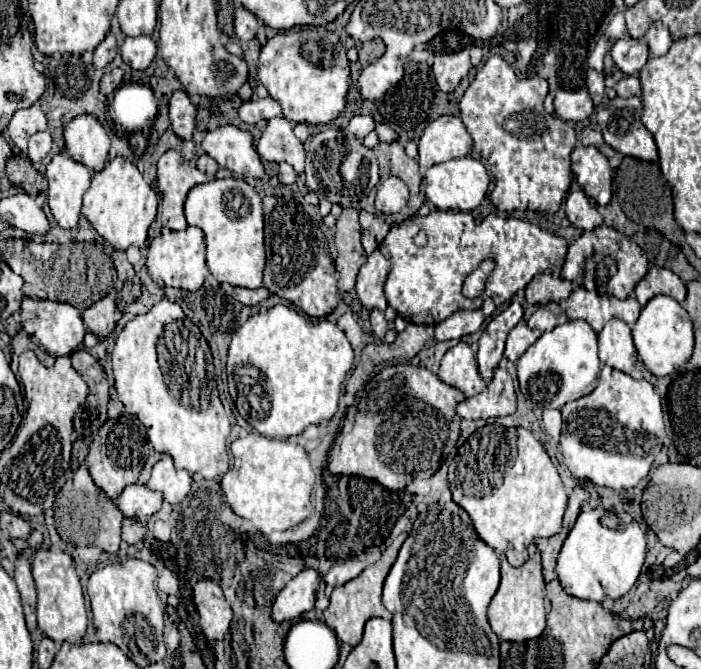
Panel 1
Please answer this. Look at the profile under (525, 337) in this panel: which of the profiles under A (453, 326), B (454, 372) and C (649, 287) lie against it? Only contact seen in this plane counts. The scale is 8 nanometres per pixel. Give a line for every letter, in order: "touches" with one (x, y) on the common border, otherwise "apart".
A: apart
B: apart
C: apart

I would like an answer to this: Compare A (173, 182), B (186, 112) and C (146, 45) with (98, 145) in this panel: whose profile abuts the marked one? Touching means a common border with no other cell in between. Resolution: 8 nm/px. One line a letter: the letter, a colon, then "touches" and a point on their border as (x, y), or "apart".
A: apart
B: apart
C: apart

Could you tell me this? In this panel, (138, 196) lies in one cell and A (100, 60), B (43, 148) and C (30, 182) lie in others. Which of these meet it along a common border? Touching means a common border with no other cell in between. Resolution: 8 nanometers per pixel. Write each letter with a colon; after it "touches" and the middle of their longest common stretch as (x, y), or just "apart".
A: apart
B: apart
C: apart

